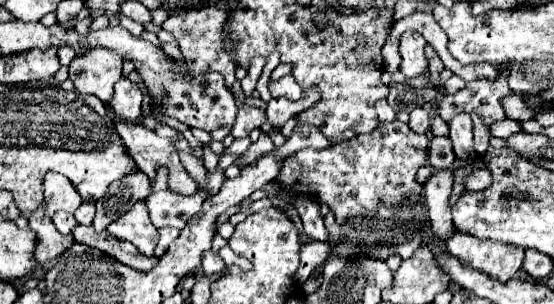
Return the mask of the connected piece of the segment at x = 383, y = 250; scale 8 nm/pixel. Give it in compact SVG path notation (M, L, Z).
M404 203L404 207L396 207L396 211L380 207L380 211L376 211L376 219L348 219L348 223L338 225L334 221L332 213L328 213L324 217L324 221L326 221L326 229L330 233L328 241L336 243L334 253L338 253L338 255L344 255L344 257L372 255L376 259L386 259L392 253L400 253L402 259L408 259L420 247L420 243L424 239L428 211L424 205L408 207L408 203Z

